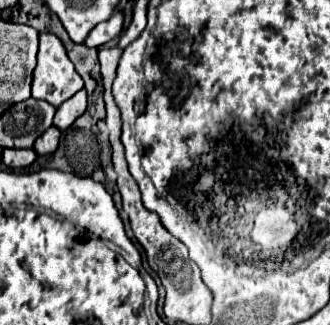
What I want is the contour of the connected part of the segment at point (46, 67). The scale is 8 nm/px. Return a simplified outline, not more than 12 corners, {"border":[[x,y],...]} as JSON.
{"border":[[39,34],[31,96],[57,108],[81,88],[61,40]]}

